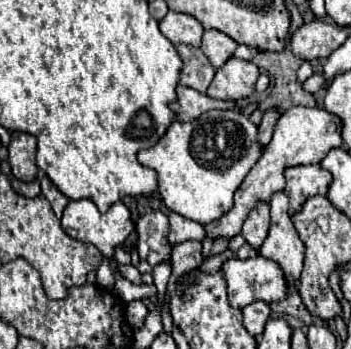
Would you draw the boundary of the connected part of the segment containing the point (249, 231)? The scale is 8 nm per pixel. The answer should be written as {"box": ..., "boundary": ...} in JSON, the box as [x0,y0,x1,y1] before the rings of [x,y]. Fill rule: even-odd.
{"box":[241,204,271,248],"boundary":[[[261,204],[257,208],[251,210],[251,214],[247,216],[241,236],[245,238],[247,244],[251,244],[251,248],[259,248],[263,244],[263,240],[267,238],[271,220],[269,220],[269,204]]]}

